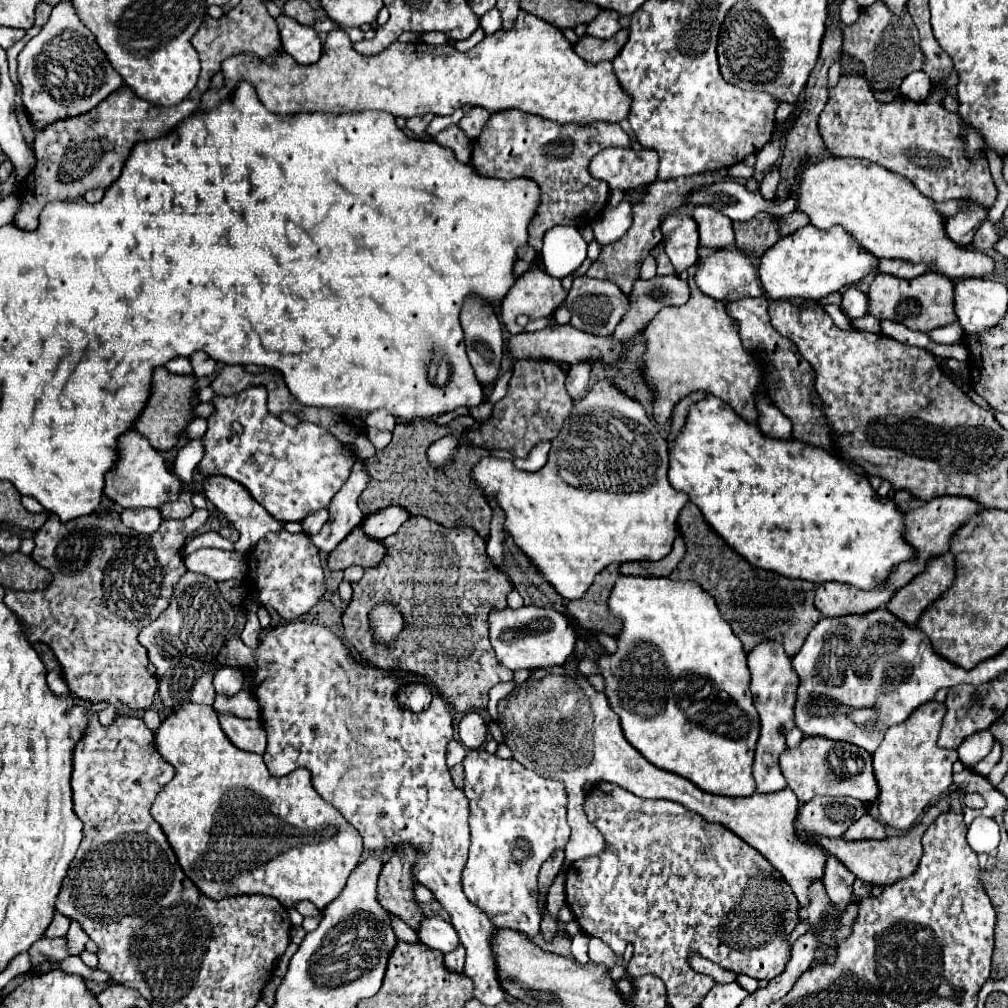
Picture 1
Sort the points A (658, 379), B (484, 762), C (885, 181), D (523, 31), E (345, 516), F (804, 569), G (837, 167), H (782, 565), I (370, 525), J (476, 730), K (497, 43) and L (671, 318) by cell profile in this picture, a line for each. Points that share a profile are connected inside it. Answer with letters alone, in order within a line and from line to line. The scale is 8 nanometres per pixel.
A L
B
C G
D K
E
F H
I
J

